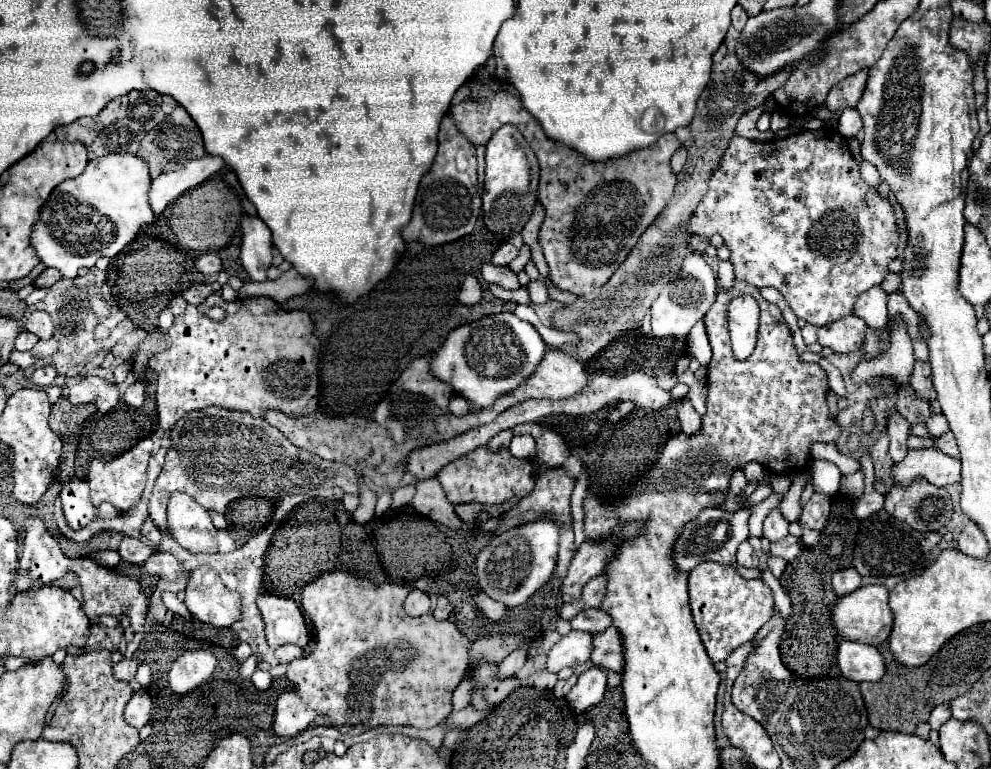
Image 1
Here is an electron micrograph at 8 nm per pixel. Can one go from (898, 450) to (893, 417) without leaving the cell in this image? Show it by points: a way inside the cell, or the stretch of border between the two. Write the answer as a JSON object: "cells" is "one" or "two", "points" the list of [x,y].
{"cells":"one","points":[[896,452]]}

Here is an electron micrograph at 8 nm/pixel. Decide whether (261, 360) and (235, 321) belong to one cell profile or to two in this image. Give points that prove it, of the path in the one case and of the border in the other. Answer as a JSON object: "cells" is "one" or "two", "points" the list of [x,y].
{"cells":"one","points":[[250,349],[246,343]]}

